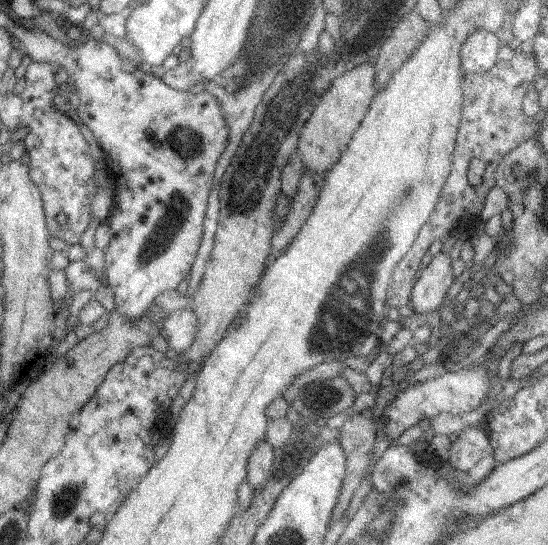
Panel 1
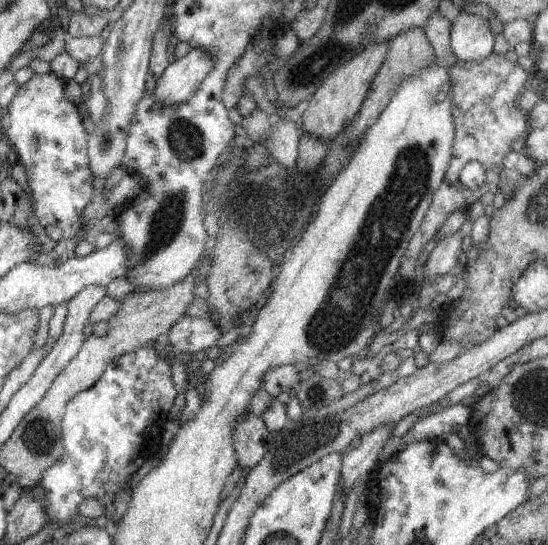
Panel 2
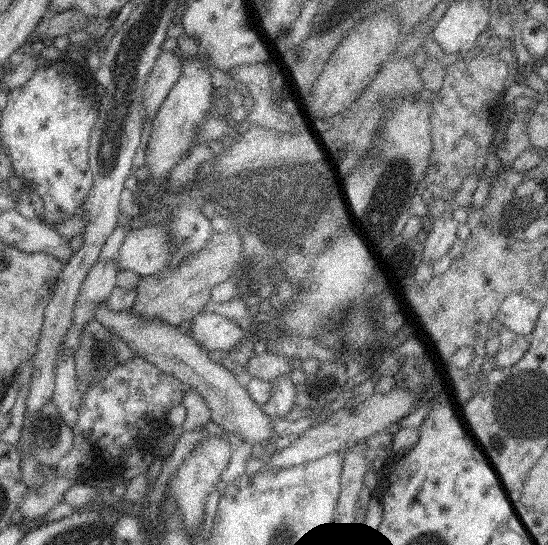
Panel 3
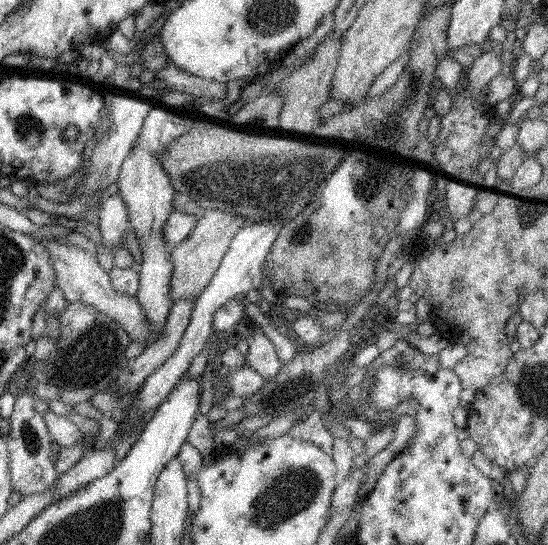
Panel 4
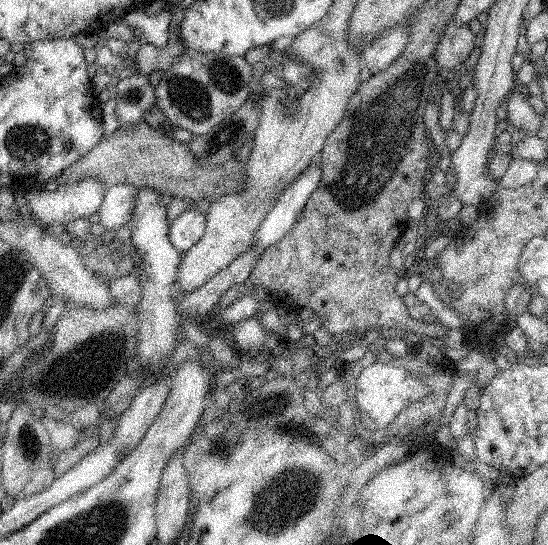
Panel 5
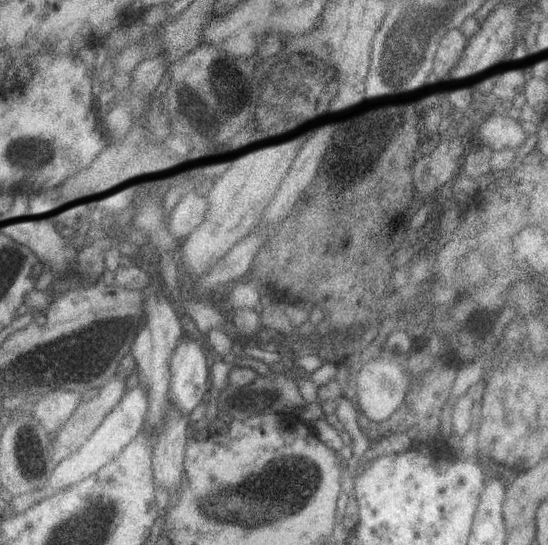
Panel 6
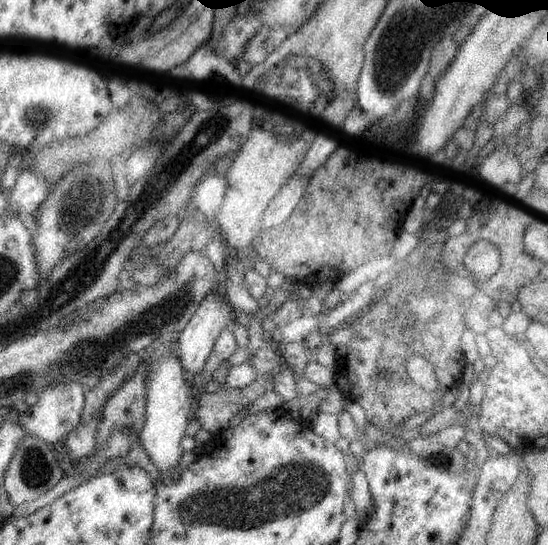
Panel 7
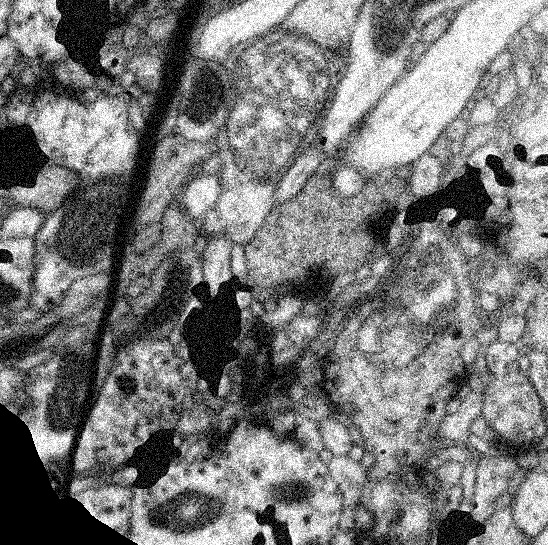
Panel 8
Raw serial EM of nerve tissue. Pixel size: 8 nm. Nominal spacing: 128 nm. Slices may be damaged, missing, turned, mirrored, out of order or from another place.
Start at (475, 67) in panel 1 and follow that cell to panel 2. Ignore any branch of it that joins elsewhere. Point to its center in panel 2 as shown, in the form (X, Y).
(472, 39)

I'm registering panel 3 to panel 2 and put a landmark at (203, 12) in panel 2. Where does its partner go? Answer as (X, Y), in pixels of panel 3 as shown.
(223, 2)

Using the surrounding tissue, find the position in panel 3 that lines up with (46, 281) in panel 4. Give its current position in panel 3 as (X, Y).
(50, 288)

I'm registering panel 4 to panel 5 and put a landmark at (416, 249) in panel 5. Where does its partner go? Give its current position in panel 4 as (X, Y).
(419, 236)

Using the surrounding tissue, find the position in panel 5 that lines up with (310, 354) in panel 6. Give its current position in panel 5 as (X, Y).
(312, 359)

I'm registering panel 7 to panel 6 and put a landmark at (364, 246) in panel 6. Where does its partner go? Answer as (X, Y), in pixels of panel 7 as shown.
(372, 234)

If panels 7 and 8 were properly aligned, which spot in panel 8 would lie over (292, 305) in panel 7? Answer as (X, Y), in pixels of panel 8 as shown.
(275, 317)

